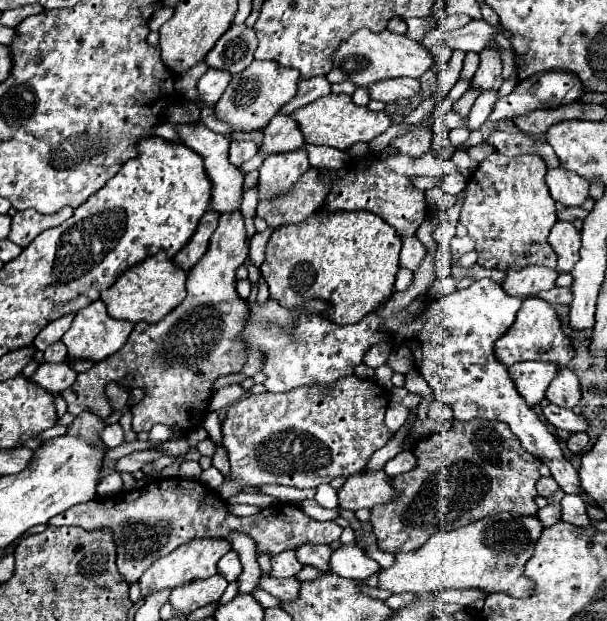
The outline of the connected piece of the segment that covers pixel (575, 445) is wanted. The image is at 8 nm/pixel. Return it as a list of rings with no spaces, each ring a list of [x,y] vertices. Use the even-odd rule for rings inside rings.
[[[573,433],[569,439],[567,439],[567,447],[571,449],[571,453],[579,453],[583,451],[583,447],[589,443],[589,437],[587,433]]]

